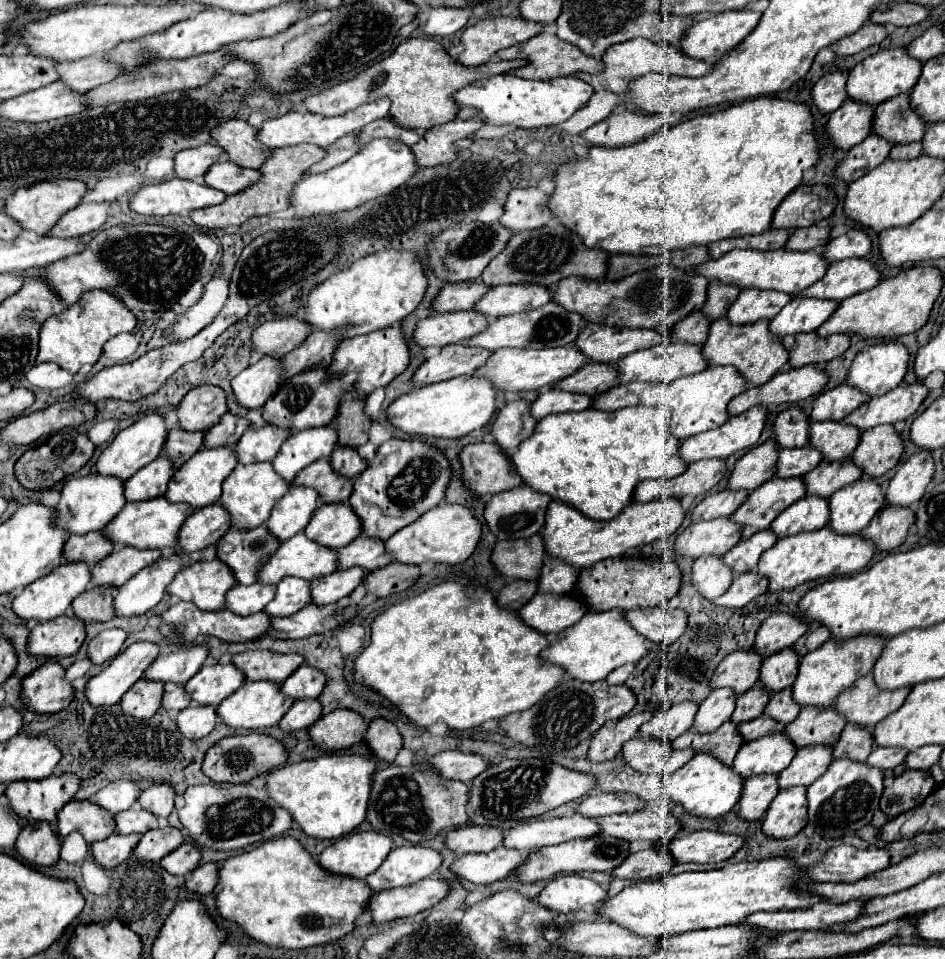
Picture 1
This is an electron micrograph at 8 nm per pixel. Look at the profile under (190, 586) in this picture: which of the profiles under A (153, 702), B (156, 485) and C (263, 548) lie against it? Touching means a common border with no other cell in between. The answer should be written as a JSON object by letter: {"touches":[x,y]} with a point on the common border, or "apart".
{"A":"apart","B":"apart","C":{"touches":[229,567]}}

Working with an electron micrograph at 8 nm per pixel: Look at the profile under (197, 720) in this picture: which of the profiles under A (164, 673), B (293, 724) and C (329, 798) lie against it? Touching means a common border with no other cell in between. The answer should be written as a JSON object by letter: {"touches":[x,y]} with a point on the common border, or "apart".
{"A":"apart","B":"apart","C":"apart"}

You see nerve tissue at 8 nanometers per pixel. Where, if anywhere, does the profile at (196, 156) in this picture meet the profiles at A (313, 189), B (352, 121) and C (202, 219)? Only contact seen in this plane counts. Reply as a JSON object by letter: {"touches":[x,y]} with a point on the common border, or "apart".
{"A":"apart","B":"apart","C":"apart"}

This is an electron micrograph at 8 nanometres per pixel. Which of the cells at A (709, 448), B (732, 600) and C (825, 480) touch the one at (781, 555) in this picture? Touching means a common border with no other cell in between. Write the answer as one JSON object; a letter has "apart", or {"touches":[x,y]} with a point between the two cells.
{"A":"apart","B":{"touches":[766,578]},"C":"apart"}

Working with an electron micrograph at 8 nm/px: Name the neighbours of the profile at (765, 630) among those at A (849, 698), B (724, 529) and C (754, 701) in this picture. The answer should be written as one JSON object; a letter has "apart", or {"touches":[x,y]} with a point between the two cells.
{"A":"apart","B":"apart","C":"apart"}

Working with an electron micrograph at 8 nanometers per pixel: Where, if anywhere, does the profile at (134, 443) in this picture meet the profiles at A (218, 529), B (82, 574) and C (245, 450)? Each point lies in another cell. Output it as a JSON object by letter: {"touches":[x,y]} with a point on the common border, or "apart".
{"A":"apart","B":"apart","C":"apart"}

